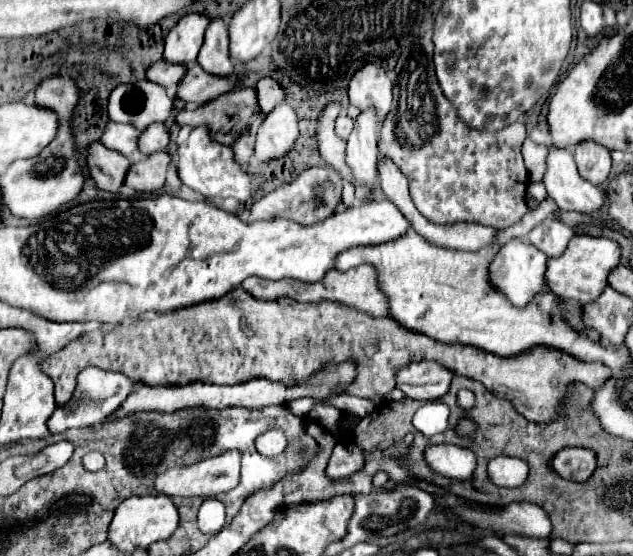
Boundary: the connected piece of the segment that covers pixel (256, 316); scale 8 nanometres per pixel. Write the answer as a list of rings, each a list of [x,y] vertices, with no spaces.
[[[241,286],[227,292],[219,300],[209,300],[207,304],[197,304],[195,308],[179,308],[175,312],[155,314],[151,320],[137,320],[133,324],[117,324],[115,328],[99,328],[77,340],[69,342],[65,348],[53,352],[41,362],[41,370],[53,380],[55,384],[55,400],[57,406],[65,406],[75,392],[77,376],[87,366],[97,366],[111,372],[121,372],[129,376],[129,380],[147,384],[147,386],[185,386],[191,382],[209,382],[209,384],[243,384],[257,378],[265,378],[271,382],[283,382],[287,386],[295,386],[311,378],[313,374],[327,368],[331,362],[353,362],[357,368],[355,380],[347,386],[345,394],[375,398],[387,396],[395,388],[397,368],[407,366],[411,362],[433,360],[441,366],[447,366],[453,374],[467,376],[471,380],[481,382],[499,398],[509,398],[517,412],[527,416],[533,422],[549,422],[555,412],[561,408],[561,400],[569,382],[577,380],[587,384],[589,388],[599,388],[603,380],[607,380],[609,370],[603,362],[583,362],[571,358],[567,352],[559,352],[557,348],[531,348],[519,356],[501,358],[479,348],[461,346],[461,344],[439,344],[429,336],[415,334],[411,330],[401,328],[395,320],[385,318],[371,318],[367,314],[343,308],[339,304],[323,302],[323,304],[299,304],[291,298],[279,298],[273,302],[255,300],[249,292]]]

